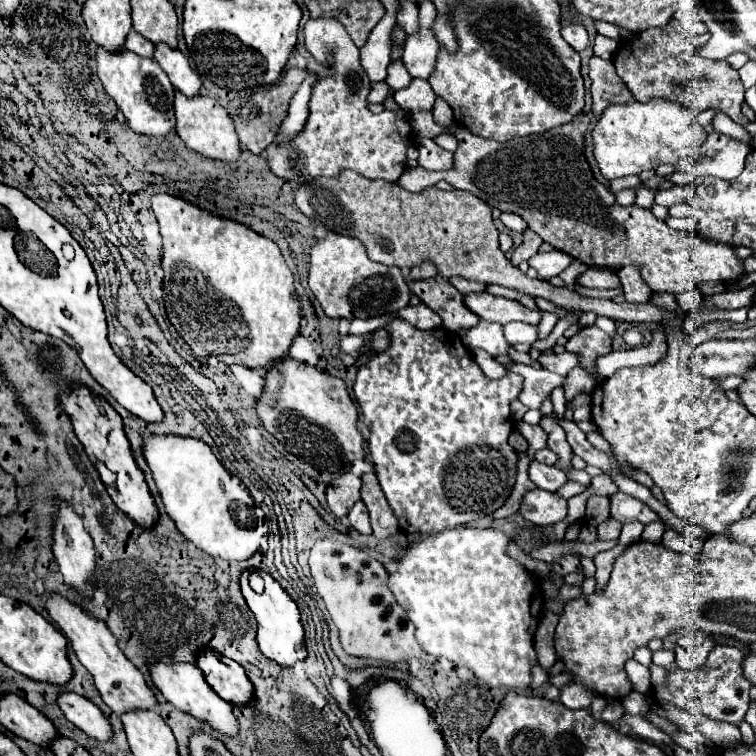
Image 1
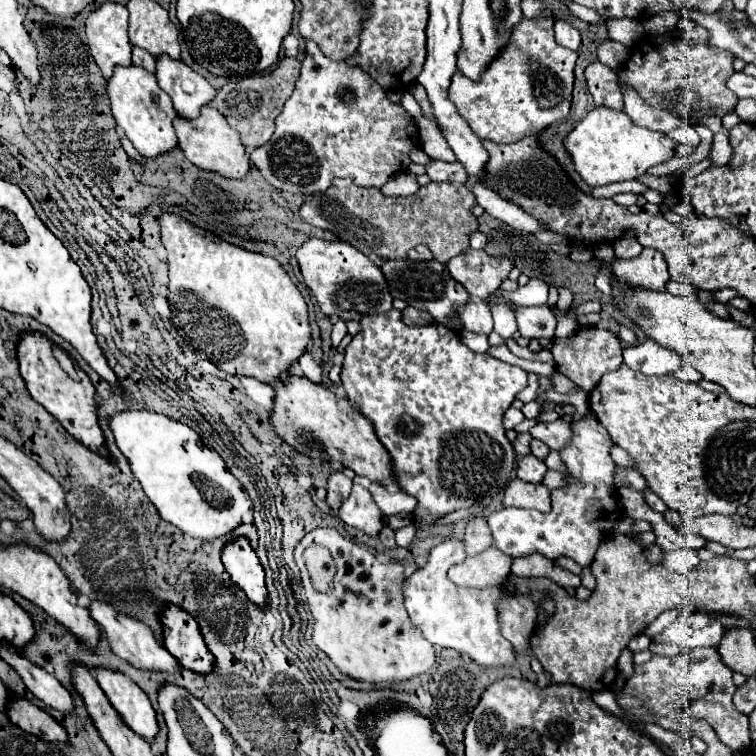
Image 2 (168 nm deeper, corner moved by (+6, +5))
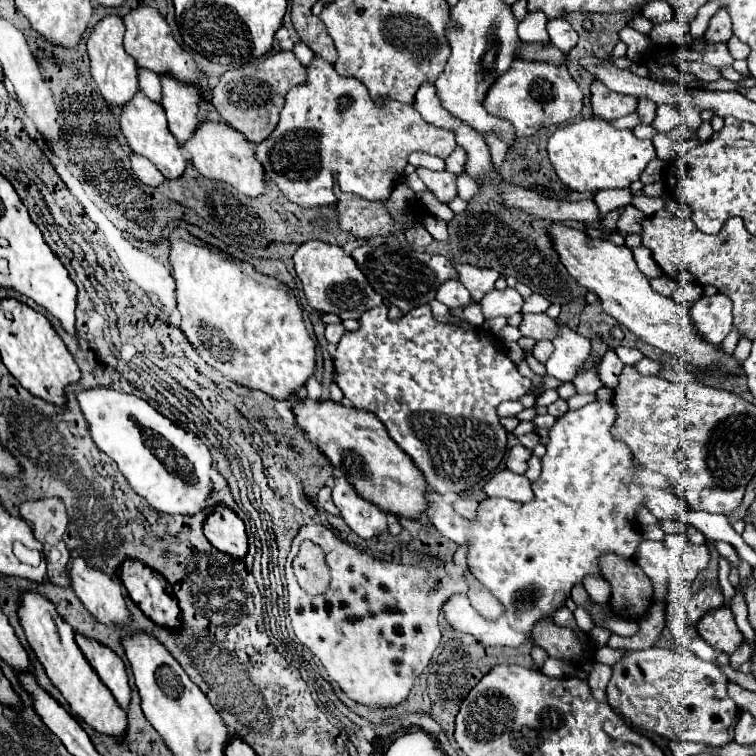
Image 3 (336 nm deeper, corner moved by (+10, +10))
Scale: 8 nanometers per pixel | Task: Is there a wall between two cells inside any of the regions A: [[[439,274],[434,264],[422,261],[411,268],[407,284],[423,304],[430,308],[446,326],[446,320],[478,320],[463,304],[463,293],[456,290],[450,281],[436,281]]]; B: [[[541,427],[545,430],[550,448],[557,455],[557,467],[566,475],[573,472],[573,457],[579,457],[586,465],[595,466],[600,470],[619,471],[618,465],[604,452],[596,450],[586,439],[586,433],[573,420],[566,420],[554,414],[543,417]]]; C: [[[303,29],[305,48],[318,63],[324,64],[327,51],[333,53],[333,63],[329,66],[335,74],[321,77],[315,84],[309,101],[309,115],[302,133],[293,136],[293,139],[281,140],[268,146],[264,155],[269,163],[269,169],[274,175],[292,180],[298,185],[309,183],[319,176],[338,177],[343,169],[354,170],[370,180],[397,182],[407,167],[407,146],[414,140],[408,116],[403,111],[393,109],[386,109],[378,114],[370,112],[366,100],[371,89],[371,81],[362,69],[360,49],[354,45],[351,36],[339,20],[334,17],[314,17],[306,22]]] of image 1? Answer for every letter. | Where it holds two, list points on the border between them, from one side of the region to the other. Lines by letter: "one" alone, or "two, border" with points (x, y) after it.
A: two, border (434, 279), (420, 279), (407, 281)
B: two, border (554, 415), (554, 420), (565, 434), (567, 443), (575, 456)
C: one

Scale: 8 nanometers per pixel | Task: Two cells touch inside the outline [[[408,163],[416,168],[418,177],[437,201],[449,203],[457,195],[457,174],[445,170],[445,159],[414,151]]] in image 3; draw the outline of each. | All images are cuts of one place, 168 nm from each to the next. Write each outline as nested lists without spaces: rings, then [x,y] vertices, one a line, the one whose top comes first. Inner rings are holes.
[[[412,152],[409,154],[408,163],[416,169],[421,167],[435,171],[445,170],[445,159],[427,154],[427,152]]]
[[[421,167],[415,172],[437,201],[449,203],[457,195],[457,174],[448,170],[435,171]]]

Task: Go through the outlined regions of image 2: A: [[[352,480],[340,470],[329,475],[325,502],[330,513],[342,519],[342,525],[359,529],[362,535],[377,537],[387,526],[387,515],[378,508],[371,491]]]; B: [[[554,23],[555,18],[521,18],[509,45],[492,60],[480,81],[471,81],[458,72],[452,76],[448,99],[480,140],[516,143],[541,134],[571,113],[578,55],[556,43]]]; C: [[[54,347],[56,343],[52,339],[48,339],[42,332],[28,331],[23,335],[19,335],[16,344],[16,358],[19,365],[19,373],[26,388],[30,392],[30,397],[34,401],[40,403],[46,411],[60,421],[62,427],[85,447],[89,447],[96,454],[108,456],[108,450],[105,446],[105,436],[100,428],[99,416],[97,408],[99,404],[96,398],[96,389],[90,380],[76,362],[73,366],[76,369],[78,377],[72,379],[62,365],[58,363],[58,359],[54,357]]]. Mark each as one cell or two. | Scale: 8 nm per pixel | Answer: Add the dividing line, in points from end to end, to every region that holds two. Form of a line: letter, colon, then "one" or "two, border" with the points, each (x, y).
A: two, border (353, 483), (344, 499), (335, 514)
B: one
C: one

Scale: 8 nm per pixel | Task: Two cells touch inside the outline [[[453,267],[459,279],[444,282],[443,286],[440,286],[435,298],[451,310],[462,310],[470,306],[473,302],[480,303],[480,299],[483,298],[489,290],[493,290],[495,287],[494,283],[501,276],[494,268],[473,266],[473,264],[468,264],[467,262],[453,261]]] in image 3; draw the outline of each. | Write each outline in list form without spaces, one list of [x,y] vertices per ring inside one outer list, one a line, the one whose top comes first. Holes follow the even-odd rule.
[[[453,261],[453,267],[459,276],[460,282],[471,294],[475,302],[480,303],[480,299],[495,287],[495,282],[500,278],[494,268],[483,268],[473,266],[467,262]]]
[[[460,279],[444,282],[443,286],[440,286],[435,299],[451,310],[462,310],[475,302]]]

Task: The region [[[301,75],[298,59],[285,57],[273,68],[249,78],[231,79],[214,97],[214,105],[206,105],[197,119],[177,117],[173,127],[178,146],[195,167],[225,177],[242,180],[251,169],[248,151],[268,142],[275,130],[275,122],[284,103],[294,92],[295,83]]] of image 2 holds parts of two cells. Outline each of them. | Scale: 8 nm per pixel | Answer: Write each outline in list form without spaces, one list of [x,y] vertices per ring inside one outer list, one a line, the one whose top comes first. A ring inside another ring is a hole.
[[[285,57],[263,74],[231,79],[215,95],[213,108],[220,111],[229,125],[238,131],[245,150],[254,150],[272,137],[276,118],[280,115],[284,103],[294,92],[295,83],[300,75],[300,61],[296,58]]]
[[[206,105],[197,119],[188,120],[177,117],[173,121],[173,127],[178,139],[178,146],[184,156],[195,167],[204,171],[210,171],[225,177],[225,179],[242,180],[246,178],[251,169],[248,151],[242,144],[240,134],[229,125],[224,115],[211,105]]]

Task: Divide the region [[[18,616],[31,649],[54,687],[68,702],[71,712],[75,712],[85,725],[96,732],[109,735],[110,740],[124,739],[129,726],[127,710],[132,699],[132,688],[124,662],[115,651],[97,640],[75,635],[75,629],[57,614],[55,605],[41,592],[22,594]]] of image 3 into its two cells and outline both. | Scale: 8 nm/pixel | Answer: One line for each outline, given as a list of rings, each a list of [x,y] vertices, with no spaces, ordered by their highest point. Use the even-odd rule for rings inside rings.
[[[25,592],[18,616],[31,649],[54,687],[68,702],[71,712],[75,712],[85,725],[91,726],[96,732],[109,735],[110,740],[124,739],[129,726],[127,711],[120,708],[110,690],[89,665],[75,640],[75,629],[57,614],[55,605],[41,592]]]
[[[75,635],[75,640],[84,654],[89,665],[98,674],[104,686],[110,690],[120,708],[128,710],[132,699],[132,688],[128,682],[128,674],[124,662],[116,655],[115,651],[103,646],[97,640]]]

